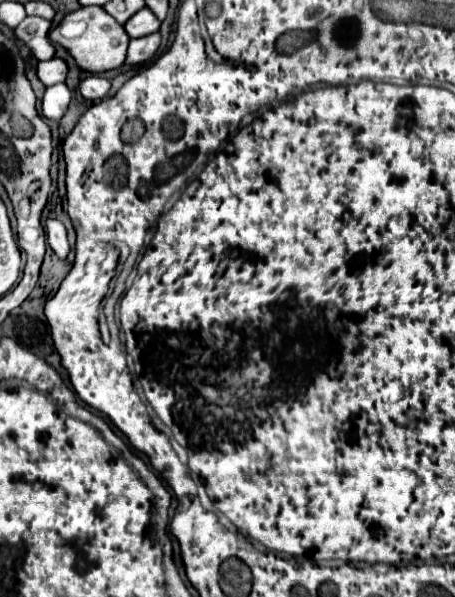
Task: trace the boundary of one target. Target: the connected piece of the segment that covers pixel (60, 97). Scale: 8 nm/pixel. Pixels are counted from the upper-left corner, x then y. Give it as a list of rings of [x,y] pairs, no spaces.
[[[55,84],[49,86],[45,90],[45,98],[43,98],[43,106],[41,106],[41,114],[47,120],[61,120],[63,114],[67,112],[69,104],[71,104],[71,90],[67,88],[67,84]]]

